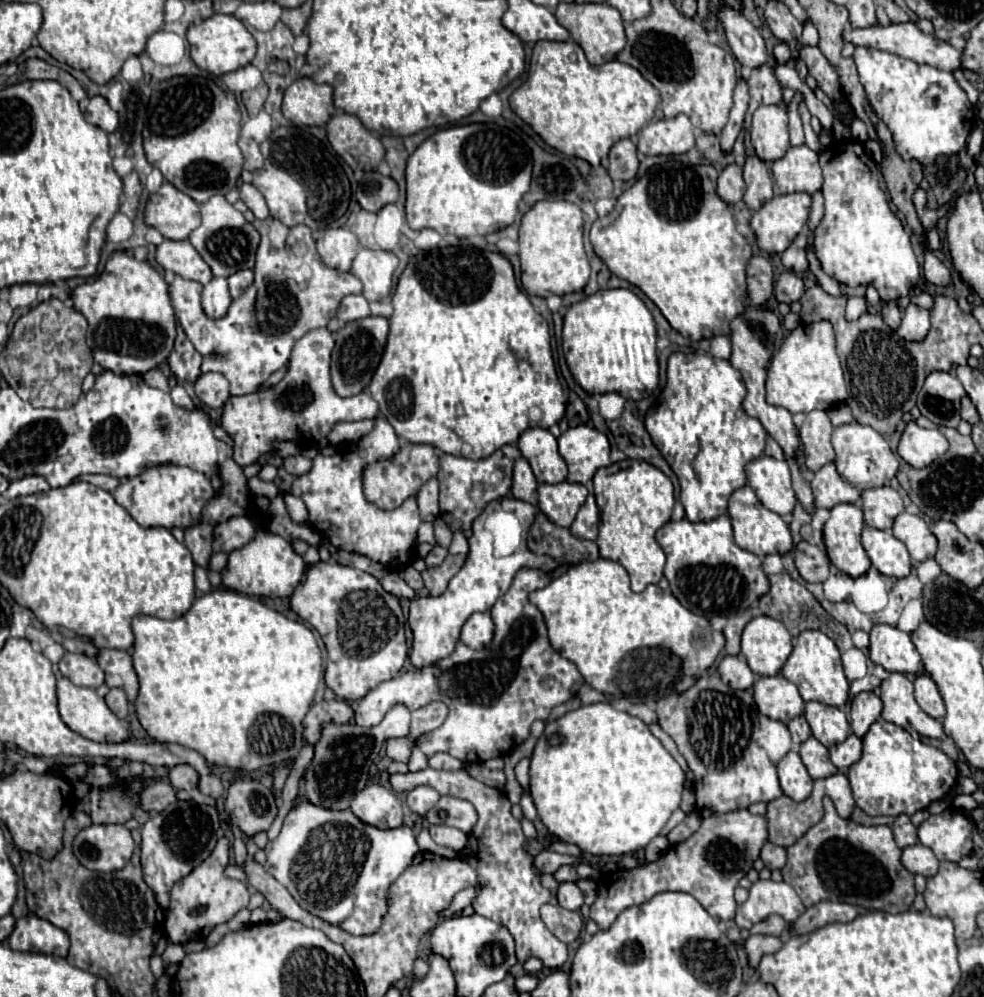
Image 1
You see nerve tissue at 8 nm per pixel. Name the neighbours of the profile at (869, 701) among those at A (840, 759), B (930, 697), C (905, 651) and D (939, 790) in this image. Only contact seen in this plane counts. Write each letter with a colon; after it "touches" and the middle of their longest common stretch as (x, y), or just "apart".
A: touches (856, 735)
B: apart
C: apart
D: touches (870, 726)

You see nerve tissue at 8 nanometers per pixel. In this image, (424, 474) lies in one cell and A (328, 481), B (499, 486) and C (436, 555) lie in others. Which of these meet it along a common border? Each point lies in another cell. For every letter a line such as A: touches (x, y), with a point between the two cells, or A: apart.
A: touches (363, 484)
B: touches (438, 464)
C: apart

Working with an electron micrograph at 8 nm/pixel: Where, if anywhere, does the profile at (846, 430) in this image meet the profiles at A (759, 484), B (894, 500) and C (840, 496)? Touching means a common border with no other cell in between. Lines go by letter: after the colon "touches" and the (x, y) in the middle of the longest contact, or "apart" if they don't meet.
A: apart
B: touches (874, 487)
C: touches (844, 478)

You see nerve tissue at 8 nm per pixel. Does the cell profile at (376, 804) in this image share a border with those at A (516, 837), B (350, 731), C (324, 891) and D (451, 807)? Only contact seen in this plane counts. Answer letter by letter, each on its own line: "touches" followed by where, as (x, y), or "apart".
A: touches (393, 790)
B: touches (357, 793)
C: touches (372, 825)
D: apart

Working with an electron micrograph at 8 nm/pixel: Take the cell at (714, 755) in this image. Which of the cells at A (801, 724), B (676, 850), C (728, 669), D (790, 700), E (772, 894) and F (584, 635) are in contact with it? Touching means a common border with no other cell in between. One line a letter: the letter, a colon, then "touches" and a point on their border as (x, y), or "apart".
A: touches (790, 735)
B: touches (725, 812)
C: touches (731, 686)
D: touches (764, 714)
E: apart
F: touches (679, 693)

